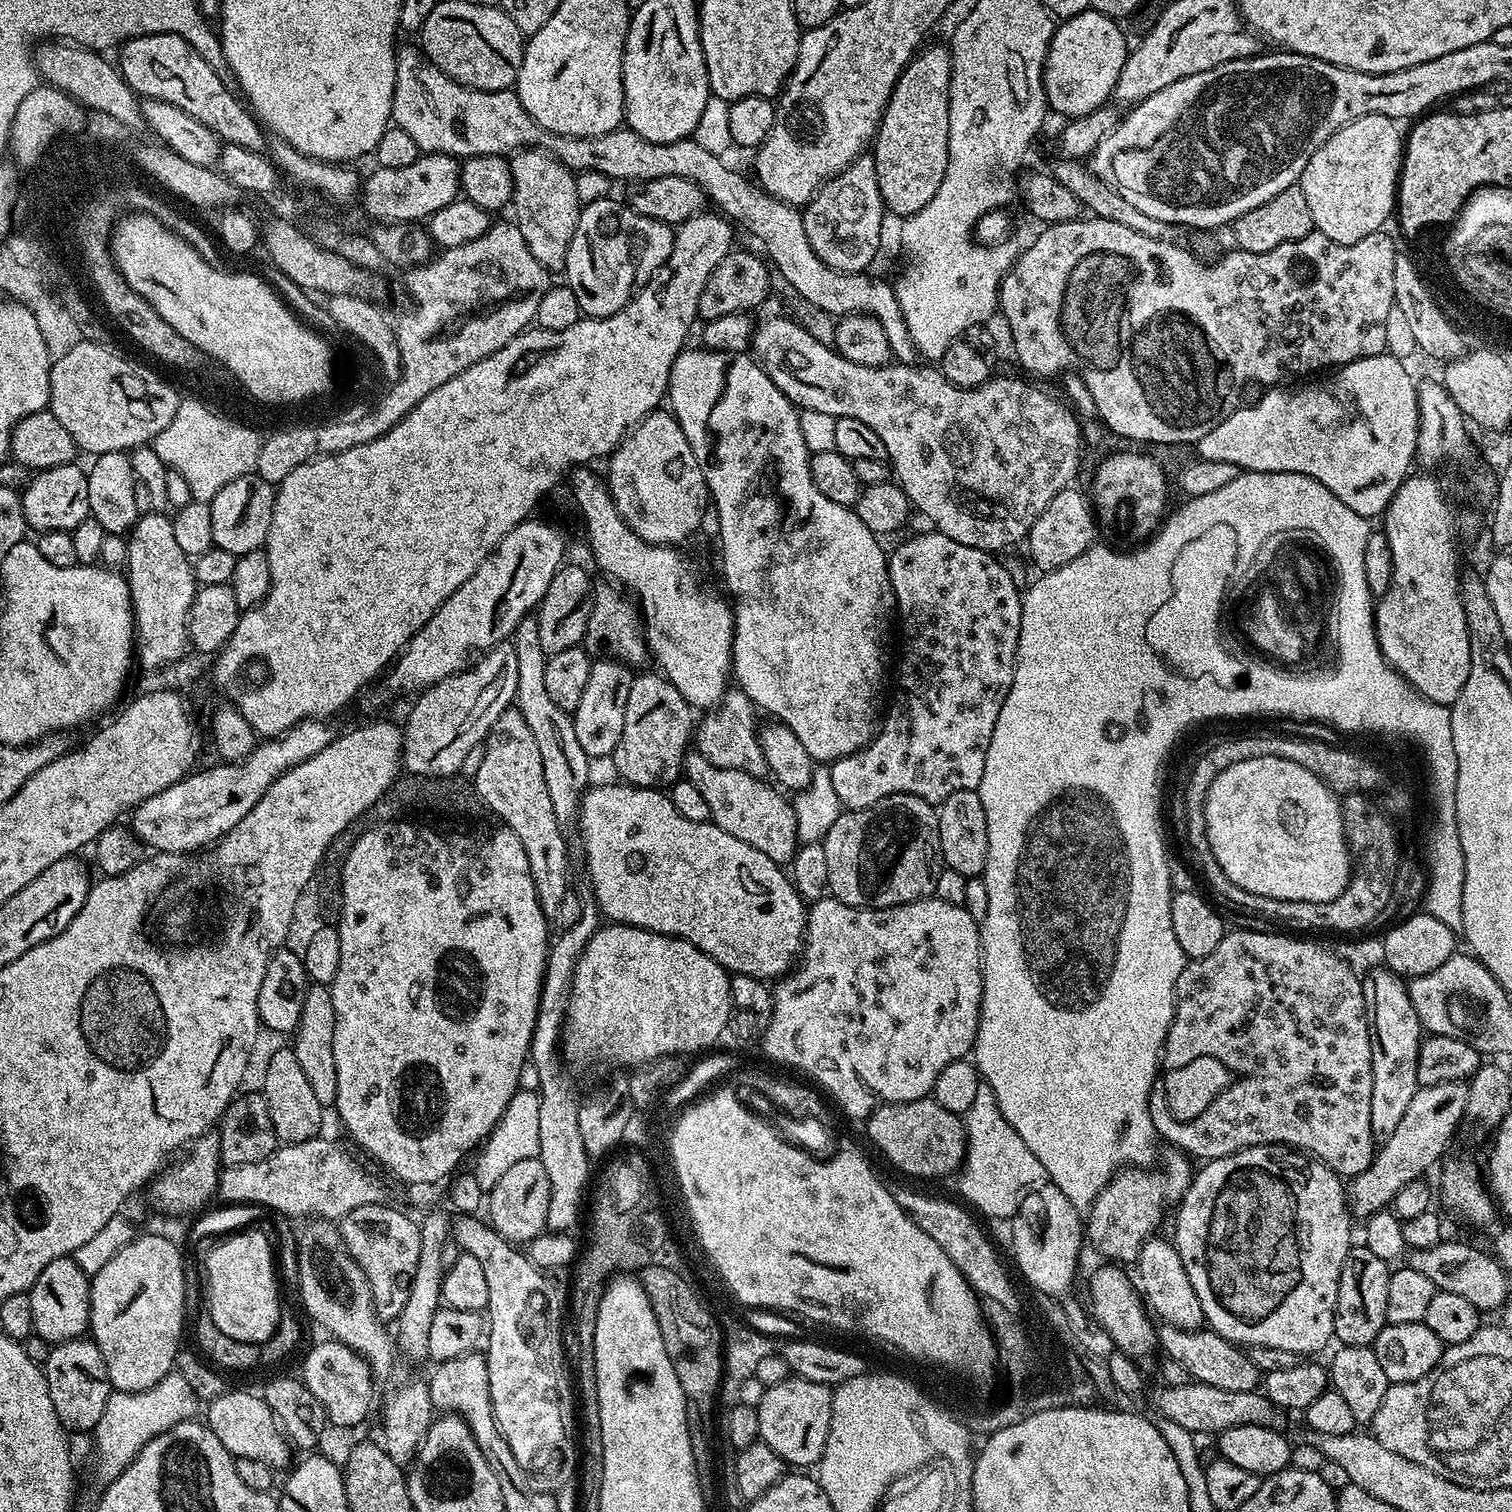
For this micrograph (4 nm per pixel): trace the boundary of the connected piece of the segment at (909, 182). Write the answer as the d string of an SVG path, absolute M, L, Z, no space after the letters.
M940 44L926 48L913 55L896 80L892 97L884 108L874 137L876 181L880 197L884 199L885 209L899 218L907 218L929 207L935 201L932 199L940 196L942 178L948 169L948 91L952 81L952 54L945 45L944 48Z

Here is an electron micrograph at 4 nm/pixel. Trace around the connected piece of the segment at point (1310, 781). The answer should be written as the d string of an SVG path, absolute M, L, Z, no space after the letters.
M1284 757L1249 758L1228 766L1210 782L1209 790L1205 794L1204 806L1206 834L1214 858L1218 862L1218 866L1222 866L1222 874L1226 874L1226 878L1230 878L1230 882L1234 882L1234 886L1238 886L1242 890L1250 890L1250 894L1262 895L1265 898L1288 899L1294 902L1330 902L1334 898L1338 898L1338 894L1342 894L1342 890L1346 890L1354 867L1354 856L1348 851L1348 838L1345 835L1346 816L1340 813L1338 801L1340 800L1337 794L1332 792L1310 770L1287 761Z

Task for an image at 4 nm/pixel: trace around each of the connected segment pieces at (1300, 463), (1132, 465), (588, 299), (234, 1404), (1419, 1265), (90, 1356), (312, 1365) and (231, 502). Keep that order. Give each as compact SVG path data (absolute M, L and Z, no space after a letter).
M1381 354L1355 360L1349 364L1342 364L1331 374L1325 375L1328 377L1318 381L1317 384L1304 384L1301 388L1269 387L1265 391L1268 393L1257 404L1252 404L1249 408L1237 407L1236 411L1231 412L1221 424L1214 426L1214 430L1210 430L1210 434L1206 434L1198 441L1199 459L1210 462L1230 462L1245 472L1306 474L1310 478L1314 478L1314 482L1322 482L1322 486L1326 486L1326 490L1330 490L1330 494L1334 494L1334 498L1346 502L1346 506L1350 506L1350 510L1354 510L1354 514L1362 514L1369 518L1379 517L1394 498L1394 494L1400 489L1402 481L1409 475L1410 469L1408 467L1414 464L1416 460L1416 443L1418 442L1418 426L1420 425L1420 407L1416 397L1418 384L1415 379L1412 381L1411 374L1404 369L1404 366L1406 364L1403 359L1396 359L1391 354Z
M1121 450L1113 452L1113 454L1105 457L1105 459L1097 465L1093 474L1091 474L1090 502L1095 510L1094 514L1099 523L1114 516L1116 505L1114 500L1120 497L1130 496L1133 502L1130 502L1131 514L1128 519L1130 526L1130 536L1134 540L1133 543L1146 542L1159 531L1163 524L1168 509L1166 510L1166 496L1168 494L1167 473L1151 455L1144 455L1138 452L1128 452L1129 450Z
M605 198L581 207L578 226L574 230L574 238L568 247L566 262L562 269L562 275L568 279L565 280L566 287L572 291L574 298L578 298L581 313L588 318L603 318L625 308L638 289L647 284L648 279L663 264L667 264L668 256L672 252L674 232L669 225L654 218L646 218L629 208L627 203L620 201L619 204L612 199Z
M225 1390L221 1396L211 1400L207 1408L206 1423L209 1430L234 1458L254 1458L273 1470L289 1467L288 1459L291 1458L293 1449L270 1406L266 1406L263 1395L251 1396L248 1392Z
M1444 1238L1439 1244L1429 1248L1409 1251L1406 1264L1407 1267L1418 1270L1418 1274L1426 1274L1426 1278L1430 1278L1430 1282L1434 1282L1439 1291L1462 1294L1462 1298L1470 1298L1470 1302L1474 1302L1474 1306L1480 1309L1481 1313L1488 1314L1491 1308L1503 1308L1504 1300L1510 1294L1510 1276L1493 1255L1488 1252L1487 1254L1480 1248L1471 1248L1468 1244L1459 1244L1456 1240Z
M81 1338L55 1345L50 1358L42 1367L44 1377L48 1379L50 1402L54 1402L54 1410L65 1429L72 1434L91 1433L98 1418L102 1418L102 1410L106 1410L108 1395L114 1390L106 1374L106 1362L95 1340Z
M324 1338L304 1356L304 1385L318 1398L324 1408L329 1425L336 1428L356 1428L368 1416L372 1408L372 1395L376 1392L377 1381L368 1361L359 1356L353 1348L341 1344L339 1340Z
M255 475L239 476L234 482L222 486L210 501L210 522L214 530L215 547L230 550L235 556L264 547L264 539L270 530L272 507L276 497L273 485Z

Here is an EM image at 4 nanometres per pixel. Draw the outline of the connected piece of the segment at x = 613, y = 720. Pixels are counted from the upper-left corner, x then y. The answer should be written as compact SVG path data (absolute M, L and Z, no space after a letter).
M600 658L593 663L590 678L586 678L586 690L582 690L582 702L578 702L572 716L574 734L578 734L578 743L582 745L582 750L589 758L611 757L618 746L618 738L622 738L626 698L630 698L633 675L633 669L627 664L621 664L619 660Z

